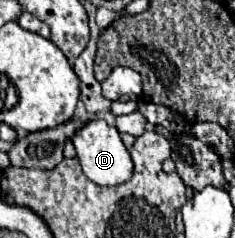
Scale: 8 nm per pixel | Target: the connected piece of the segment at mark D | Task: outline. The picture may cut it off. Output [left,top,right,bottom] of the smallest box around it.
[72,120,132,186]

